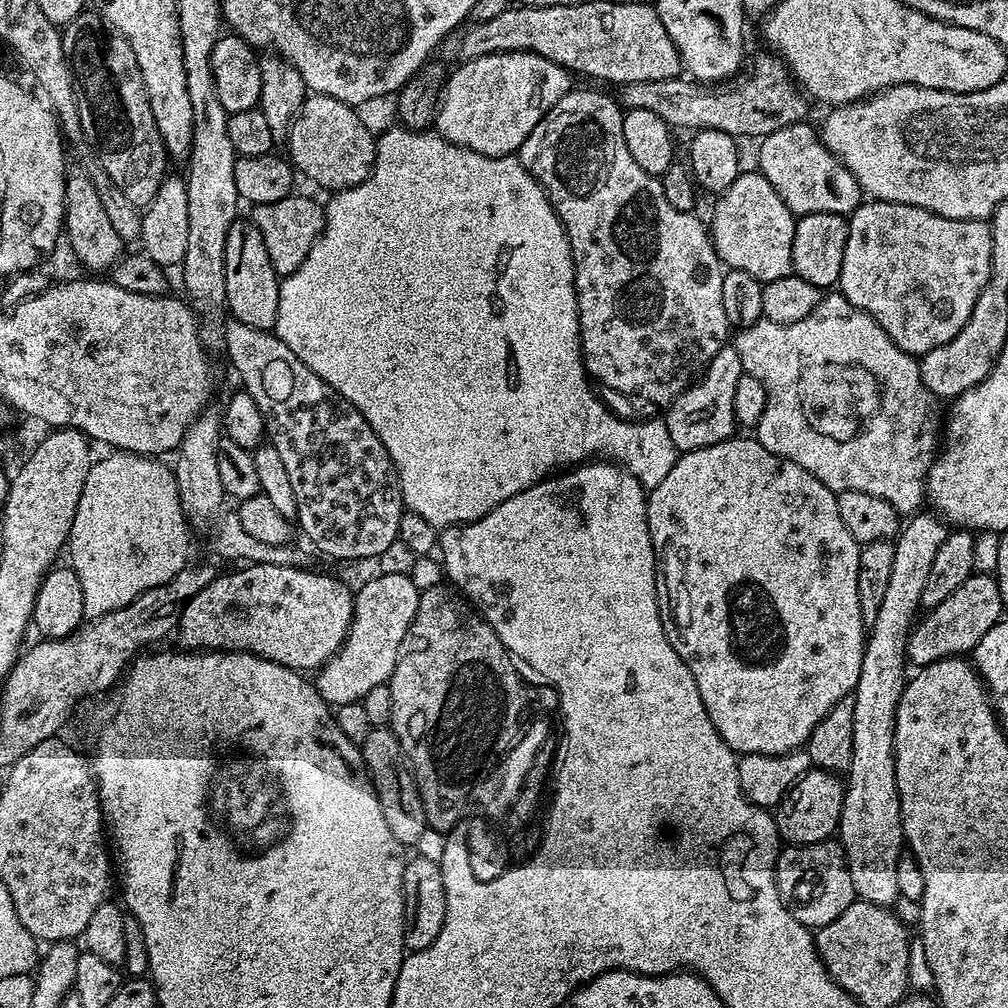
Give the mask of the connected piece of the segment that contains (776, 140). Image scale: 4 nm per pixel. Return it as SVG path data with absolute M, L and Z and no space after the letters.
M808 122L782 126L774 134L763 137L760 144L758 170L778 190L778 198L797 217L806 214L838 214L847 217L862 203L862 193L854 174L829 150L820 133Z

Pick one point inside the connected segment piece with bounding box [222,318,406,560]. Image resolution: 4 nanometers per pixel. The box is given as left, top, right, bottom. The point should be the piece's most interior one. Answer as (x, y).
(348, 499)

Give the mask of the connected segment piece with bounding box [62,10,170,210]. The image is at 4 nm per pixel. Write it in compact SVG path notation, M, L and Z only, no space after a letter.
M85 10L81 12L78 18L74 18L74 22L63 25L62 35L64 37L65 49L70 53L70 63L72 66L72 77L74 78L74 86L76 87L76 97L78 98L78 118L82 118L82 130L90 147L93 148L97 162L99 162L106 170L106 174L113 180L114 184L126 194L126 198L133 203L136 209L144 210L159 192L159 186L166 177L164 167L170 164L169 157L164 151L164 143L158 134L158 126L154 122L154 110L150 110L150 98L146 94L146 82L142 82L142 70L138 70L138 62L134 58L134 50L130 50L130 42L126 42L126 38L120 32L117 32L111 24L107 23L103 16L95 10Z

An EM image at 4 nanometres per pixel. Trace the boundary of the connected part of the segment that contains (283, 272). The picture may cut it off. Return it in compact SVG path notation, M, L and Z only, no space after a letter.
M290 194L278 202L258 204L251 209L250 219L262 234L262 242L266 242L266 251L270 253L270 262L277 276L283 278L294 274L302 266L302 262L310 254L314 242L324 229L324 209L321 201L311 200L308 196Z

